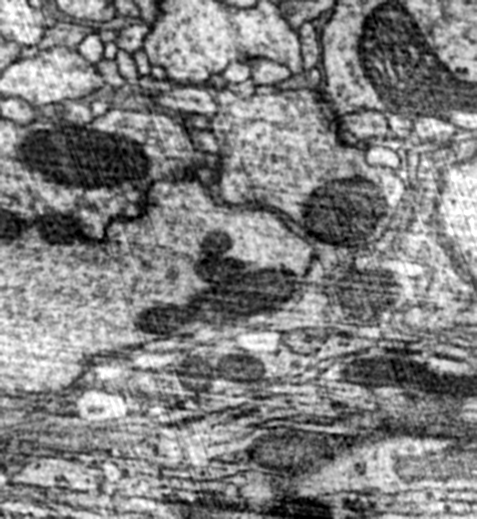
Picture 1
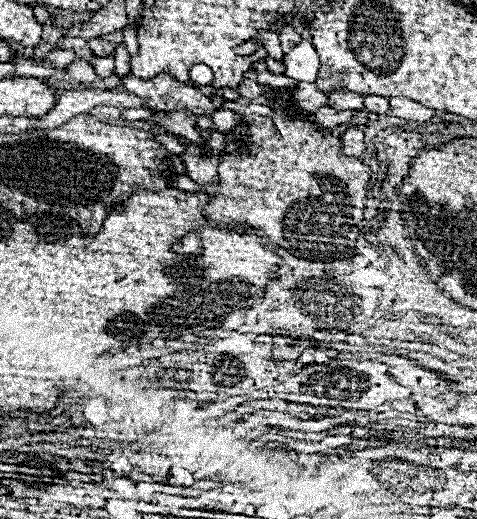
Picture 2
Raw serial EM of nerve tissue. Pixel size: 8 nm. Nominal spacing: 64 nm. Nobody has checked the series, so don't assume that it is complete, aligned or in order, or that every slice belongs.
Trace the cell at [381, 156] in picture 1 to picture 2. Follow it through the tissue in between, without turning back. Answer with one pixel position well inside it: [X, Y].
[354, 139]

